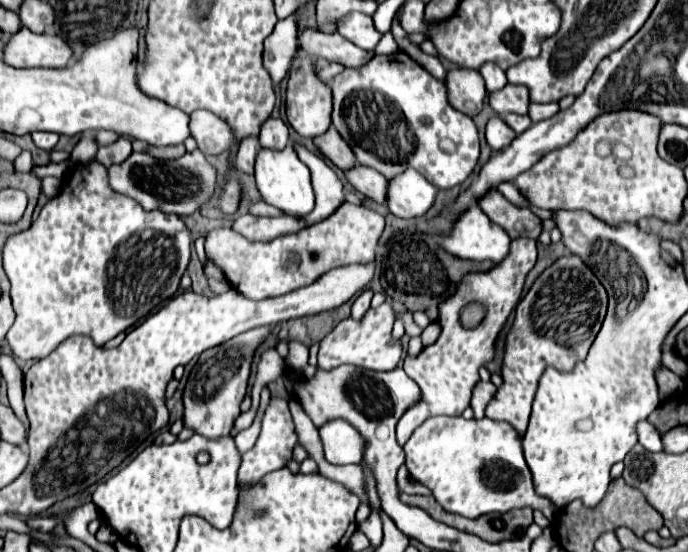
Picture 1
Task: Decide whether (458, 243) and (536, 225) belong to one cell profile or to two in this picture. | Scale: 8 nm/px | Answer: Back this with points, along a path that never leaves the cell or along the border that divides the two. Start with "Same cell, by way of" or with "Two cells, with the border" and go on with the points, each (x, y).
Two cells, with the border (478, 205), (493, 222), (502, 226), (505, 232), (509, 233), (512, 240)

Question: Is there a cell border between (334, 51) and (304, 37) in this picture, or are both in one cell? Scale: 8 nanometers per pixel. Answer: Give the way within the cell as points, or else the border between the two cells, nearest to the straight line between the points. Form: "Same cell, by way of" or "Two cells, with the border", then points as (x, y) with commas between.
Same cell, by way of (318, 49)

